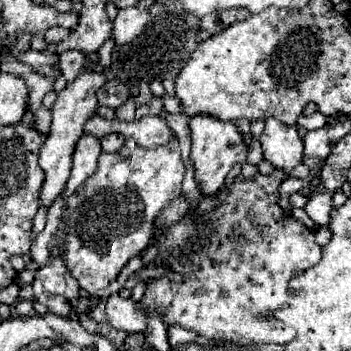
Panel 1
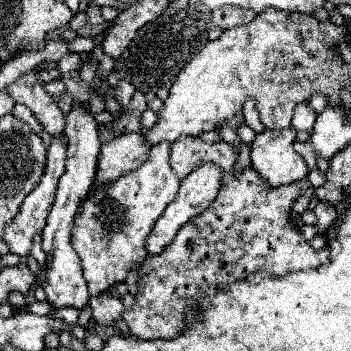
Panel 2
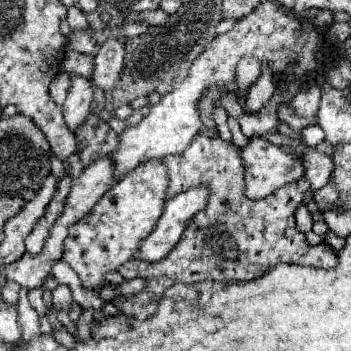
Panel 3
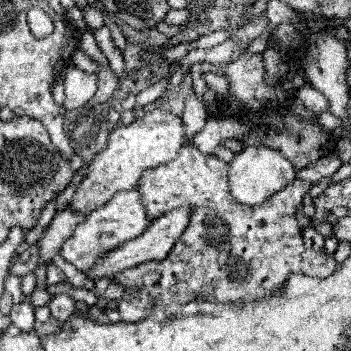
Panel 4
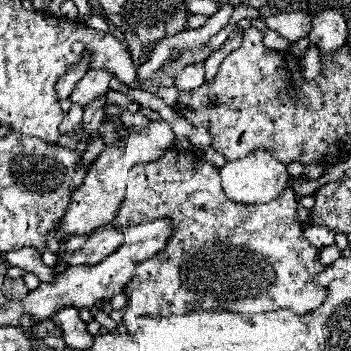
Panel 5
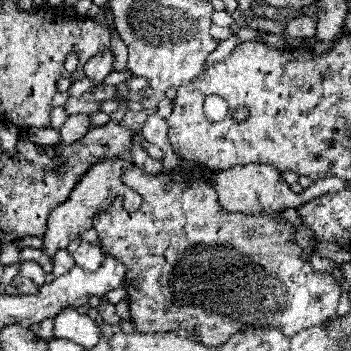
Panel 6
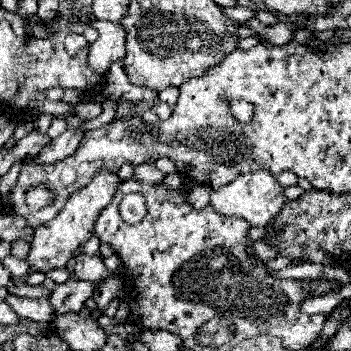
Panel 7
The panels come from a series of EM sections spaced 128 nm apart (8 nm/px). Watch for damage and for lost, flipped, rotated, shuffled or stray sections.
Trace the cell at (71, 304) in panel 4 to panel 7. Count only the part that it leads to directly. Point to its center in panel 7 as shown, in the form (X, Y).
(85, 336)

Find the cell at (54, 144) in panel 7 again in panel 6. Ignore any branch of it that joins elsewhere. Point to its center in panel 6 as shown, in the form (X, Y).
(76, 127)

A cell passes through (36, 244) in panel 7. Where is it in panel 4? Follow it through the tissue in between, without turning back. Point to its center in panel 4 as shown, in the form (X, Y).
(150, 143)

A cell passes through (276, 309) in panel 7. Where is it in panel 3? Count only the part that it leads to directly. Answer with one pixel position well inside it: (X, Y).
(235, 240)

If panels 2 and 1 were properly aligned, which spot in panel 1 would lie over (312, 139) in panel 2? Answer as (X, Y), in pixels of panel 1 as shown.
(313, 132)

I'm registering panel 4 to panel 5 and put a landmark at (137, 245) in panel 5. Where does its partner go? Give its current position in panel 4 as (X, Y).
(137, 252)

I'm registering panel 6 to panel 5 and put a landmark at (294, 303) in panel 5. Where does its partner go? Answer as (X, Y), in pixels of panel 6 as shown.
(294, 310)

